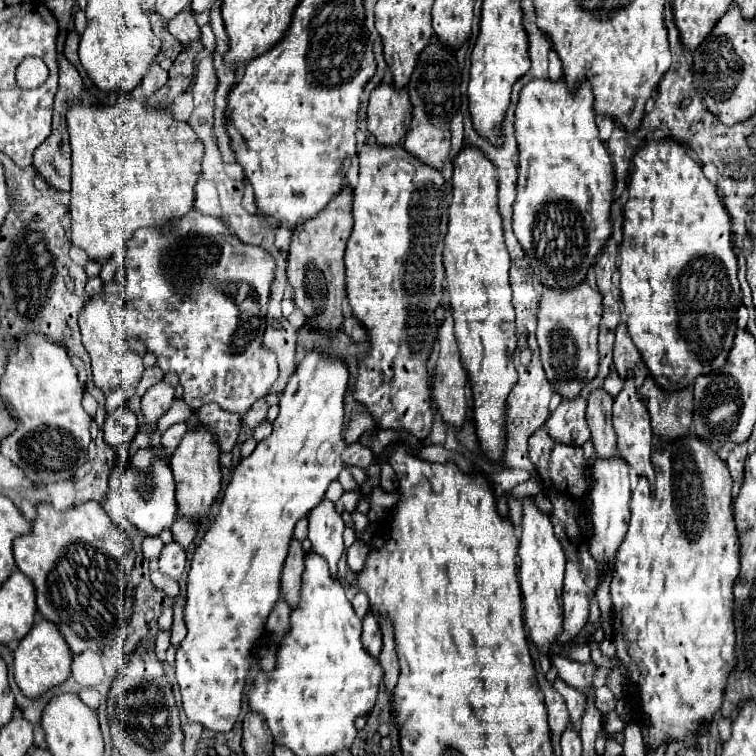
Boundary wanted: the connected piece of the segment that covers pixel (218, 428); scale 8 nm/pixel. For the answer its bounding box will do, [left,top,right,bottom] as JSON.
[198,405,240,451]

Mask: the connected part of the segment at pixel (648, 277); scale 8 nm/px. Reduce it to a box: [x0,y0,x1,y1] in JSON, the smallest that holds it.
[618,141,742,393]

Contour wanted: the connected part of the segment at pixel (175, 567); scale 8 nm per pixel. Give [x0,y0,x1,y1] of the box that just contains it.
[160,541,186,579]

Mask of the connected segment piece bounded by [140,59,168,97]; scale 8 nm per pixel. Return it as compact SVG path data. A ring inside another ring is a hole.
M156 59L156 61L152 63L152 67L146 71L146 75L144 75L142 83L140 83L142 95L152 97L152 95L166 83L166 79L168 79L168 71L164 71L164 69L160 67L158 59Z

